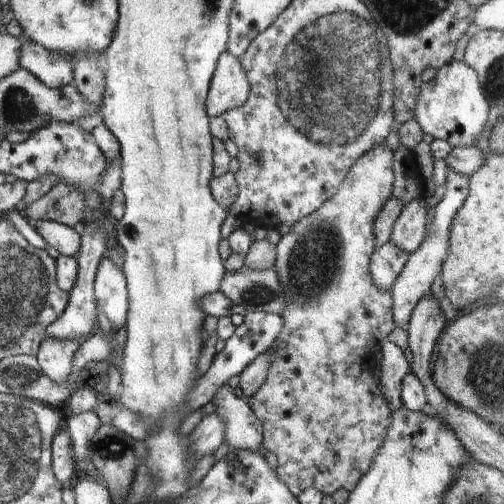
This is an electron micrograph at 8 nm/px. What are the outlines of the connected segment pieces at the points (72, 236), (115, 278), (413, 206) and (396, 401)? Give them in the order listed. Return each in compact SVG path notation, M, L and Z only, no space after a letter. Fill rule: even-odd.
M35 220L31 224L47 244L56 248L62 256L73 257L82 246L79 228L47 220Z
M110 258L99 262L94 281L94 294L97 312L106 314L111 326L124 326L127 312L130 310L130 294L128 293L124 272Z
M425 196L414 198L408 204L403 205L394 223L389 241L408 255L414 252L424 242L426 236L428 225L426 212Z
M392 341L383 343L380 357L381 391L393 413L403 407L401 399L401 384L403 378L410 372L411 363L407 352L396 346Z

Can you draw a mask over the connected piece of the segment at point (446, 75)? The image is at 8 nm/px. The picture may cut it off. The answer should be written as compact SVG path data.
M452 59L436 70L432 80L421 84L414 120L426 134L445 140L450 146L476 146L479 137L486 132L490 107L476 71L464 61Z

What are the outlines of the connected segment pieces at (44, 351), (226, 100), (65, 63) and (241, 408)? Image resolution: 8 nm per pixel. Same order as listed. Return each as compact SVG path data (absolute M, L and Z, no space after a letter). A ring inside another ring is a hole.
M45 337L36 360L50 380L66 383L71 371L74 370L75 352L79 348L79 340L54 340Z
M228 51L220 54L214 76L210 81L206 110L208 116L217 117L242 106L250 96L250 84L241 62Z
M32 41L24 42L20 48L18 64L50 88L61 88L72 83L73 61L74 57L68 54L52 52Z
M228 383L214 394L216 416L224 422L224 440L232 450L262 452L263 424L244 398L238 397Z

